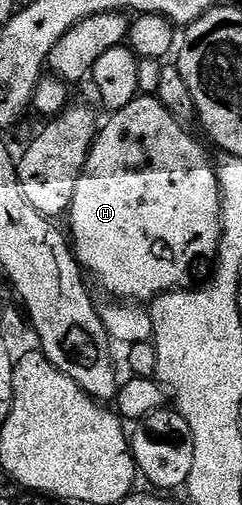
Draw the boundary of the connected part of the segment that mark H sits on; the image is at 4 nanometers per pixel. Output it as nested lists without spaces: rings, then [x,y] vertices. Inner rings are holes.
[[[138,96],[127,108],[116,111],[109,123],[102,125],[97,131],[97,138],[93,142],[91,152],[87,156],[87,164],[79,176],[79,184],[75,184],[73,202],[69,205],[67,219],[71,245],[77,256],[77,264],[82,271],[94,274],[101,281],[101,286],[109,294],[114,294],[114,299],[128,300],[133,304],[149,304],[161,294],[170,293],[182,285],[185,273],[192,268],[193,262],[200,258],[212,259],[217,253],[217,245],[221,239],[221,189],[217,179],[217,168],[214,159],[209,158],[205,151],[206,143],[188,134],[186,127],[175,115],[166,108],[155,96]]]

